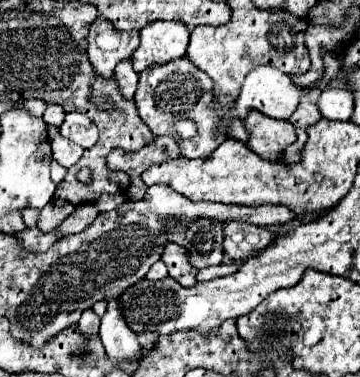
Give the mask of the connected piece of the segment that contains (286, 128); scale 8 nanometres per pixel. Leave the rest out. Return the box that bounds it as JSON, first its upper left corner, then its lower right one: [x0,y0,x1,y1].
[242,110,296,160]

